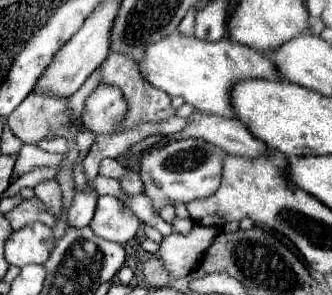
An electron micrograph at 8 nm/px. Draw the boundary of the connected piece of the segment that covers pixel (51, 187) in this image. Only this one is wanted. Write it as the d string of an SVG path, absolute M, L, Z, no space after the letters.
M48 179L42 181L34 187L34 193L40 201L44 201L44 205L50 209L50 213L56 213L56 217L60 217L62 213L62 191L56 179Z

